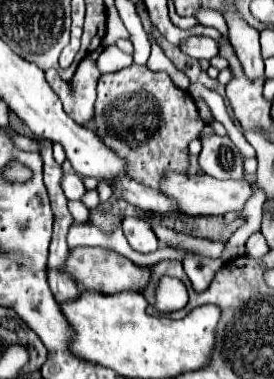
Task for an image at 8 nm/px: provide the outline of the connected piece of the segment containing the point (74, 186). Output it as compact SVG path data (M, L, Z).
M63 173L63 191L67 199L81 199L85 193L85 187L81 183L81 177L77 173Z

